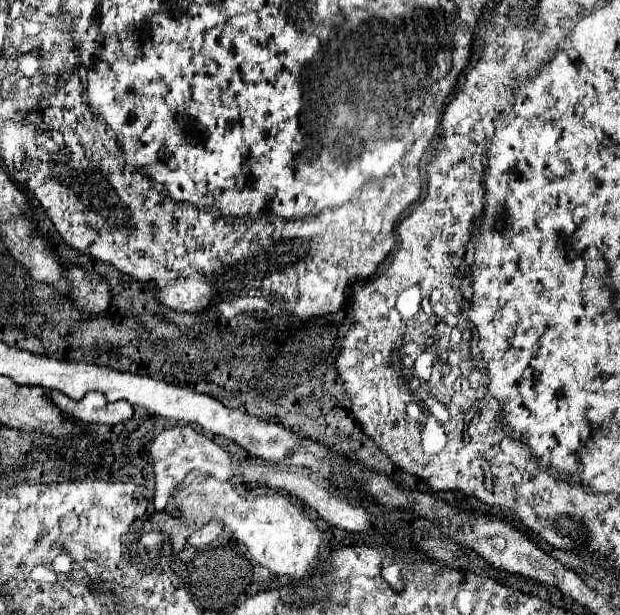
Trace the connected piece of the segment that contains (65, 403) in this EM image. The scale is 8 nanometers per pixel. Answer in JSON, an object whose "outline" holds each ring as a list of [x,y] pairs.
{"outline":[[[49,391],[49,399],[69,417],[85,421],[85,423],[107,423],[117,425],[133,417],[133,405],[127,401],[109,403],[103,393],[87,393],[81,401],[69,399],[59,391]]]}

